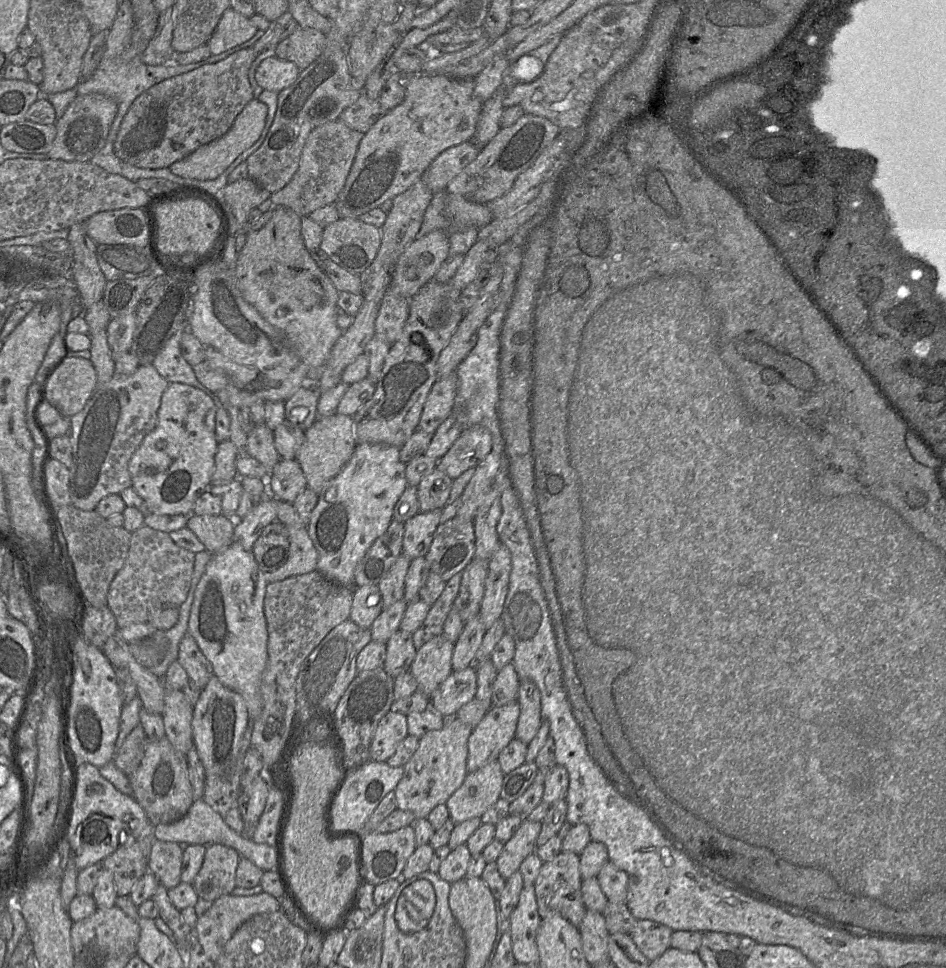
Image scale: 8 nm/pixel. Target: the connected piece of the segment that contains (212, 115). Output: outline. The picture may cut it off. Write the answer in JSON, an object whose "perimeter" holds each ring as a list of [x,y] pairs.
{"perimeter":[[[251,46],[224,60],[168,78],[150,87],[134,100],[125,114],[114,143],[115,155],[136,167],[165,168],[188,156],[202,145],[224,135],[246,104],[254,98],[248,73],[258,55]]]}

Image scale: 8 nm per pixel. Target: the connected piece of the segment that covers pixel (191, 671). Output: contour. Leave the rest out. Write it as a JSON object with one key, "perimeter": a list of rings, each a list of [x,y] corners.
{"perimeter":[[[189,633],[183,636],[179,644],[177,660],[186,671],[189,679],[200,689],[203,689],[214,675],[211,663]]]}

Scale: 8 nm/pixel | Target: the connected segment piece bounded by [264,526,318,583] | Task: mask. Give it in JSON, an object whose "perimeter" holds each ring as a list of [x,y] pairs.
{"perimeter":[[[286,526],[289,538],[289,556],[286,563],[273,572],[264,572],[268,583],[317,570],[318,552],[308,534],[307,527]]]}

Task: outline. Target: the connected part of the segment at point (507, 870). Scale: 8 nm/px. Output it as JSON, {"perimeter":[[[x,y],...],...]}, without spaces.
{"perimeter":[[[523,820],[517,832],[504,844],[496,863],[500,875],[505,880],[519,870],[529,855],[535,853],[541,828],[542,822]]]}

